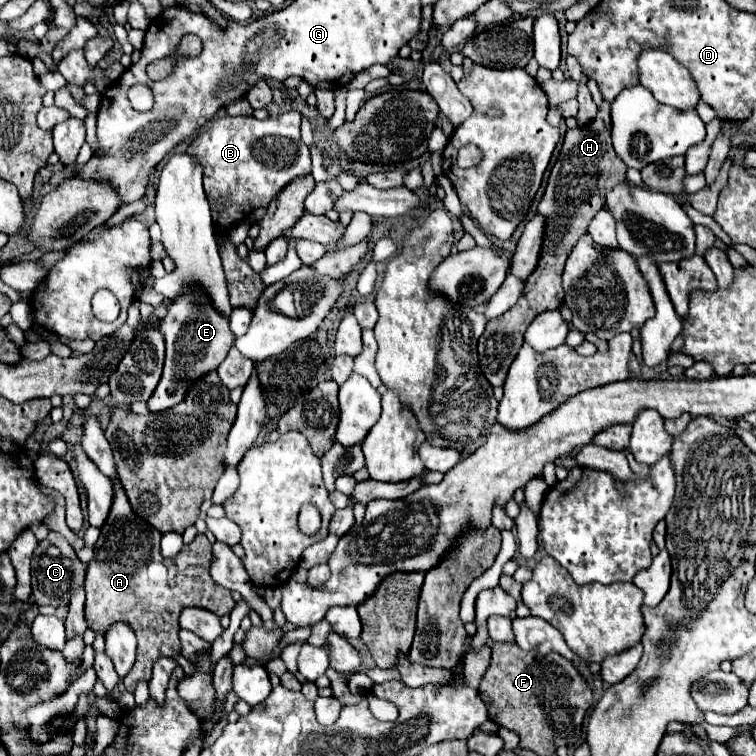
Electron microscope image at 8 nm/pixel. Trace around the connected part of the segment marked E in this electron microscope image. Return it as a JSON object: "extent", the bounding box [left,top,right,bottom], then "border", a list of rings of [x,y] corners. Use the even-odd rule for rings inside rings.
{"extent":[148,283,234,413],"border":[[[196,283],[184,287],[182,293],[170,301],[168,313],[160,321],[160,331],[166,339],[166,363],[162,379],[152,399],[148,399],[148,409],[152,413],[178,405],[184,399],[190,381],[216,369],[234,343],[234,335],[230,331],[230,319],[216,311],[216,307],[208,297],[208,291]]]}

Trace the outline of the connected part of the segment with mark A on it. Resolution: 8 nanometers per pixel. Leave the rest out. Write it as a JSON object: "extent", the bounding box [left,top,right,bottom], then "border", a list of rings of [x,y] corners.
{"extent":[84,477,236,691],"border":[[[118,477],[112,479],[112,485],[112,509],[100,529],[96,555],[86,567],[84,609],[88,627],[94,631],[106,631],[116,621],[124,621],[134,629],[138,637],[136,663],[124,677],[126,691],[134,691],[140,679],[150,679],[154,659],[178,653],[178,615],[184,607],[202,607],[216,615],[228,615],[236,601],[228,589],[210,577],[212,547],[206,535],[196,535],[174,559],[164,559],[160,553],[160,533],[132,511]]]}

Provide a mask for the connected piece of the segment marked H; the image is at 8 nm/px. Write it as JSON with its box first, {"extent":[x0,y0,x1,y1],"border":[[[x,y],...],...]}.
{"extent":[478,101,626,387],"border":[[[604,101],[598,109],[598,115],[586,123],[578,125],[576,129],[568,129],[562,151],[558,155],[556,165],[552,167],[546,193],[538,205],[538,213],[544,217],[544,241],[538,265],[534,273],[528,277],[524,293],[520,295],[518,303],[506,311],[500,319],[492,319],[486,325],[486,331],[482,333],[478,341],[478,357],[480,357],[480,369],[484,371],[484,377],[490,381],[492,387],[504,385],[504,375],[508,373],[508,367],[512,365],[512,359],[518,355],[518,349],[524,341],[524,333],[528,325],[534,321],[536,315],[548,309],[558,309],[564,299],[562,291],[562,271],[564,263],[574,247],[574,243],[586,233],[588,223],[592,217],[604,207],[606,191],[612,189],[620,179],[626,177],[624,161],[618,159],[612,139],[610,139],[610,103]]]}

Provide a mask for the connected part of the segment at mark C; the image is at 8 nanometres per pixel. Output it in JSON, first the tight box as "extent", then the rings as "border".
{"extent":[32,533,84,605],"border":[[[50,533],[48,539],[40,541],[34,557],[32,557],[32,597],[36,605],[68,605],[72,591],[82,583],[84,579],[84,565],[80,559],[74,555],[70,543],[58,535]]]}

